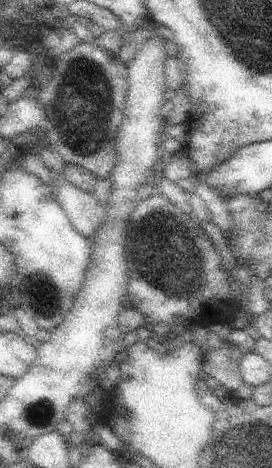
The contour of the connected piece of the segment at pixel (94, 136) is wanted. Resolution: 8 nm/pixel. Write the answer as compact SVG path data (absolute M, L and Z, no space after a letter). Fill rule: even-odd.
M95 36L86 42L80 41L73 50L58 58L53 78L37 98L41 98L46 112L43 134L66 164L80 166L95 178L111 176L116 165L117 137L123 122L129 83L128 63L105 50Z

